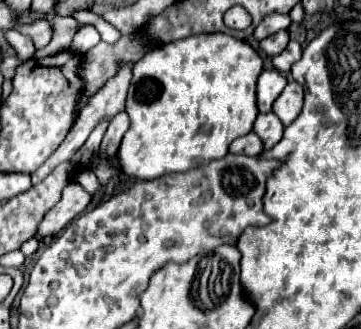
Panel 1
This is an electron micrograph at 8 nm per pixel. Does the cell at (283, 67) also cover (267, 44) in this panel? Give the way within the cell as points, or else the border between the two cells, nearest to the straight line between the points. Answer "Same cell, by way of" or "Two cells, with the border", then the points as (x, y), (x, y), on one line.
Two cells, with the border (272, 57), (281, 54), (281, 52), (283, 52), (283, 50), (285, 50), (285, 48), (287, 47), (287, 44), (290, 42), (290, 40)

